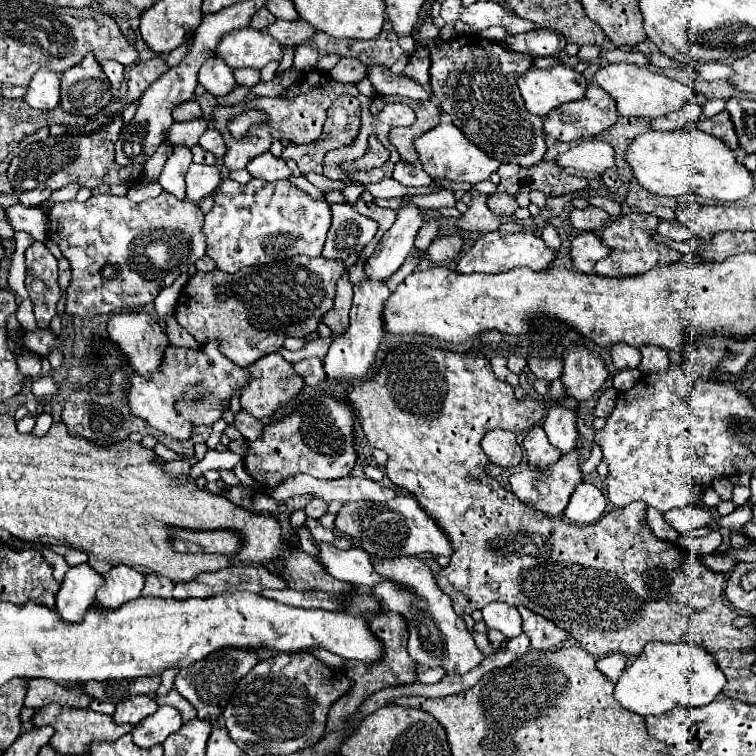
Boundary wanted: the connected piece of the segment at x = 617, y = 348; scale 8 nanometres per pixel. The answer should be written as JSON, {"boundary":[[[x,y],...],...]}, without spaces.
{"boundary":[[[614,344],[612,346],[612,362],[618,370],[626,368],[636,368],[640,364],[642,356],[638,348],[630,348],[628,344]]]}

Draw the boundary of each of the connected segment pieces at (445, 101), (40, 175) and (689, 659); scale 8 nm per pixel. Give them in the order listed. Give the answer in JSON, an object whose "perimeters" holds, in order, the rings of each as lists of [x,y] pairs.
{"perimeters":[[[[460,36],[452,42],[428,40],[424,46],[432,52],[430,86],[438,98],[440,108],[452,116],[456,128],[484,150],[488,156],[518,164],[538,164],[546,154],[542,118],[524,108],[516,80],[532,66],[532,56],[520,56],[510,52],[500,42],[492,42],[478,36]]],[[[116,118],[114,122],[104,126],[102,130],[92,132],[88,136],[74,136],[74,134],[64,134],[60,138],[52,138],[50,136],[44,142],[36,142],[36,144],[26,146],[10,162],[10,168],[8,168],[8,178],[10,178],[12,186],[14,186],[14,194],[18,196],[20,204],[22,206],[38,206],[44,200],[48,200],[52,196],[52,192],[64,188],[70,182],[78,182],[80,186],[86,186],[86,188],[96,188],[100,184],[120,184],[128,188],[135,184],[136,176],[140,176],[140,168],[142,166],[136,166],[136,168],[116,168],[116,164],[114,164],[114,142],[118,140],[120,130],[122,130],[122,120]]],[[[648,642],[642,654],[622,672],[614,698],[640,716],[662,716],[676,706],[706,706],[724,688],[726,680],[716,658],[694,642]]]]}

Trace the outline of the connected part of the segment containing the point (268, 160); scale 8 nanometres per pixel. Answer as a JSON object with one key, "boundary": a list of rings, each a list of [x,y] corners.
{"boundary":[[[266,152],[266,156],[258,156],[250,162],[248,172],[254,178],[264,178],[264,180],[278,180],[278,178],[290,178],[292,170],[286,166],[282,158],[272,156],[272,152]]]}

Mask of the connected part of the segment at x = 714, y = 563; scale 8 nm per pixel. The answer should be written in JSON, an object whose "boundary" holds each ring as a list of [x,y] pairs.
{"boundary":[[[708,554],[708,556],[702,556],[702,560],[710,570],[716,570],[716,572],[726,572],[736,564],[734,560],[724,560],[720,554]]]}

